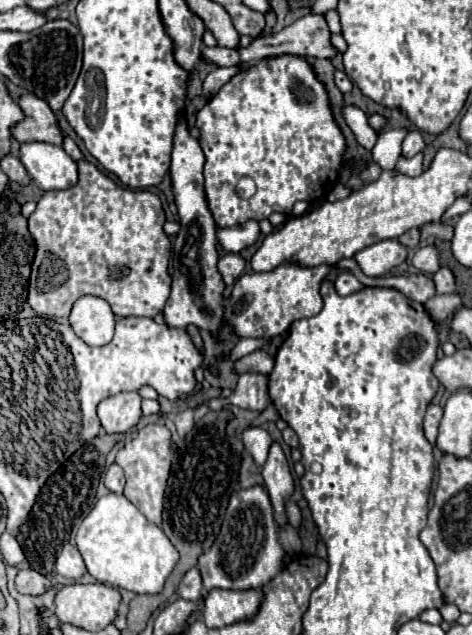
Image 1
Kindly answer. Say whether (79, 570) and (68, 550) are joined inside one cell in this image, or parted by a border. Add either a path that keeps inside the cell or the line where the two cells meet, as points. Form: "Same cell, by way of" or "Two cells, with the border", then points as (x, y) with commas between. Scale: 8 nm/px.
Same cell, by way of (70, 562)

